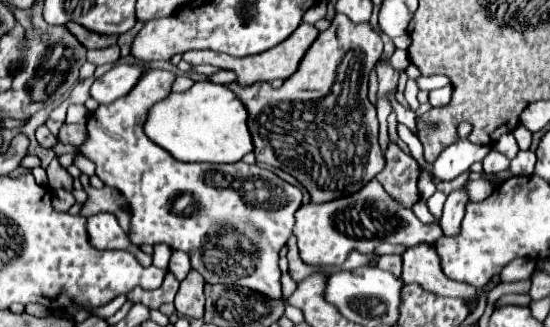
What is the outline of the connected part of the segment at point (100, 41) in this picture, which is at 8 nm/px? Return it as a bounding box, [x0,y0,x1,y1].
[66,23,116,49]

